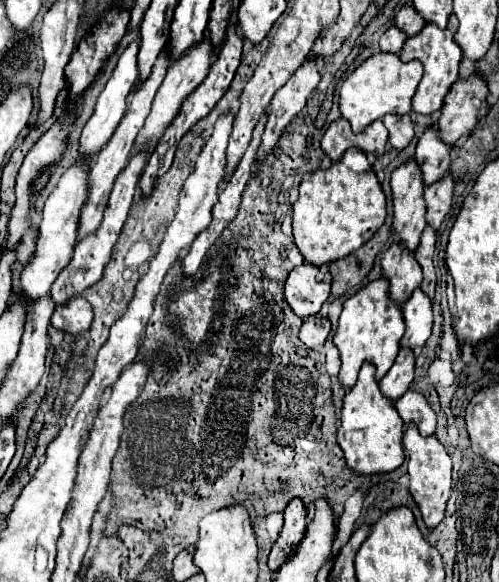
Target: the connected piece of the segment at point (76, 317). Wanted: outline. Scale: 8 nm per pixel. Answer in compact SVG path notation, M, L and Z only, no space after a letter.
M77 296L67 306L55 308L51 326L59 328L63 332L69 332L73 336L79 336L81 332L91 328L91 322L93 322L93 308L89 306L89 302L83 296Z

